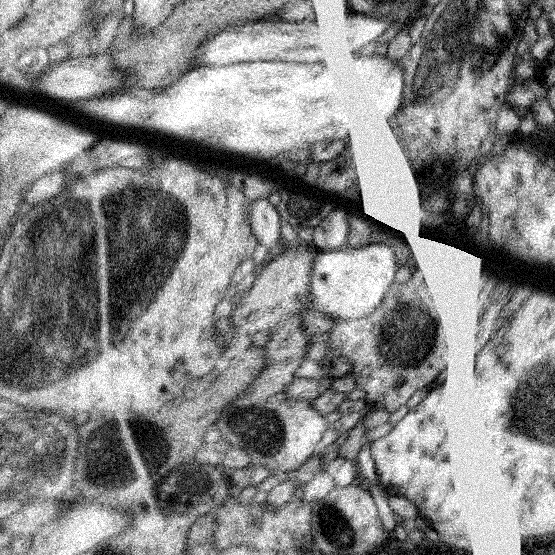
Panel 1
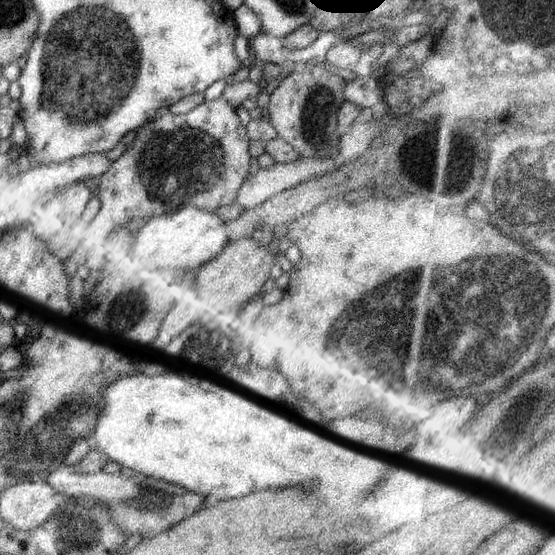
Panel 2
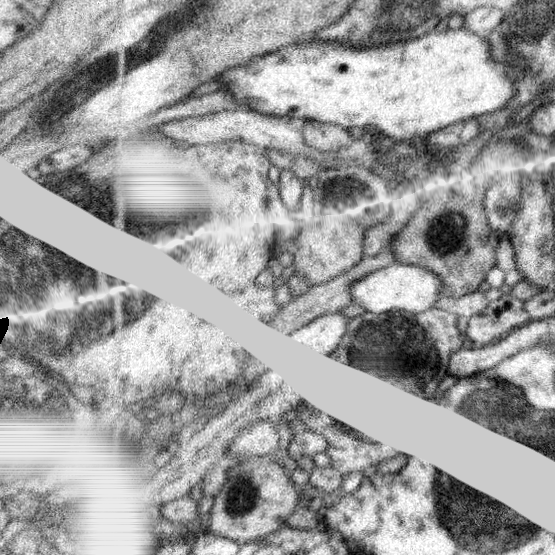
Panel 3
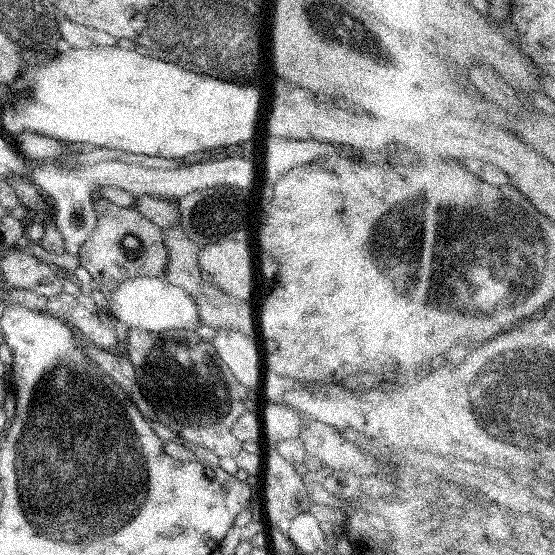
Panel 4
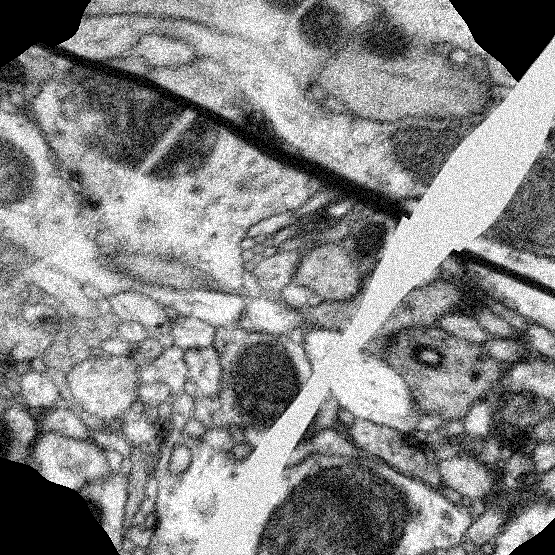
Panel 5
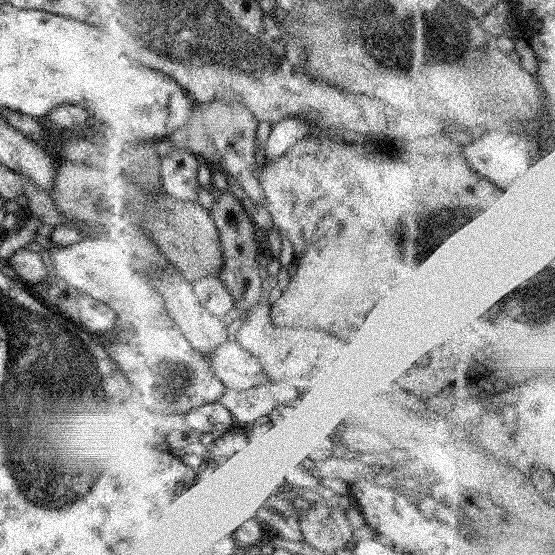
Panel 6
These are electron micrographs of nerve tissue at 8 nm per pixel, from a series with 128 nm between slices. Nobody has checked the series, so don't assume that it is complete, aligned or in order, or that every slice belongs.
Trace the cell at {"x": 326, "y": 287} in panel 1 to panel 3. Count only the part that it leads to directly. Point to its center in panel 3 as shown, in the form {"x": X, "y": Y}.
{"x": 404, "y": 288}

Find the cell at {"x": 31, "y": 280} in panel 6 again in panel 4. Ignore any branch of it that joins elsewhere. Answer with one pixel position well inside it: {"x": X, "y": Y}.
{"x": 19, "y": 269}

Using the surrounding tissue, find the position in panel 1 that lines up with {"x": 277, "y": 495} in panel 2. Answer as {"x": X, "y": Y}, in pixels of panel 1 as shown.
{"x": 158, "y": 97}

